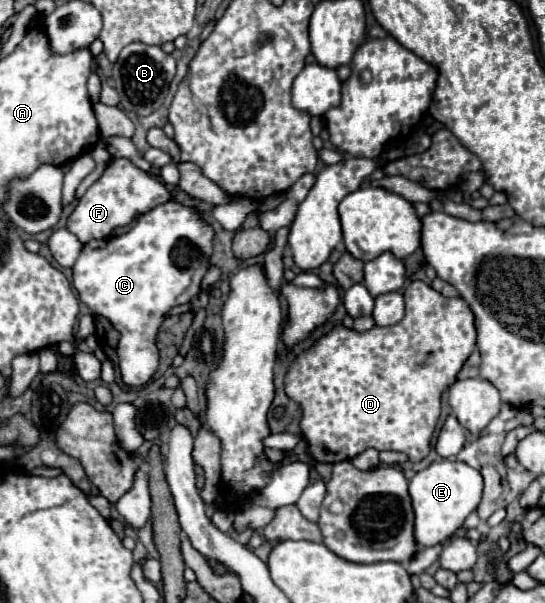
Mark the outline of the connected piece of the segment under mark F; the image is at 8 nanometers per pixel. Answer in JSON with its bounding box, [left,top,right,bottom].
[67,161,171,243]

